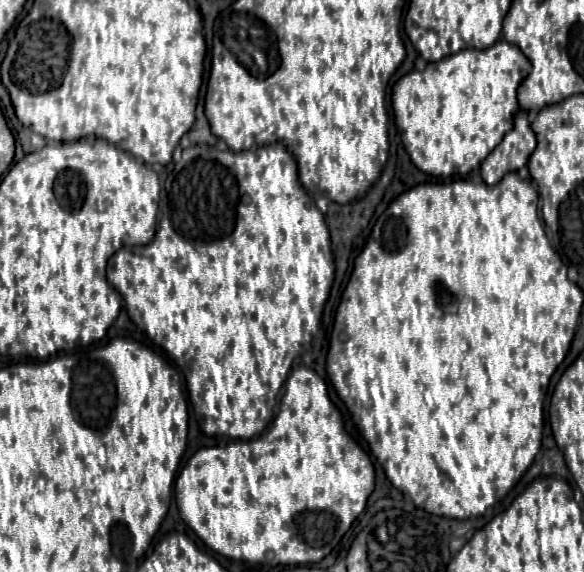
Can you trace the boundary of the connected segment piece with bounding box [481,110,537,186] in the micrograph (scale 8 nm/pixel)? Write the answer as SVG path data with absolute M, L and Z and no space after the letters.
M517 110L513 116L513 128L481 164L483 180L493 186L503 174L523 168L535 150L535 140L535 132L527 120L527 110Z

